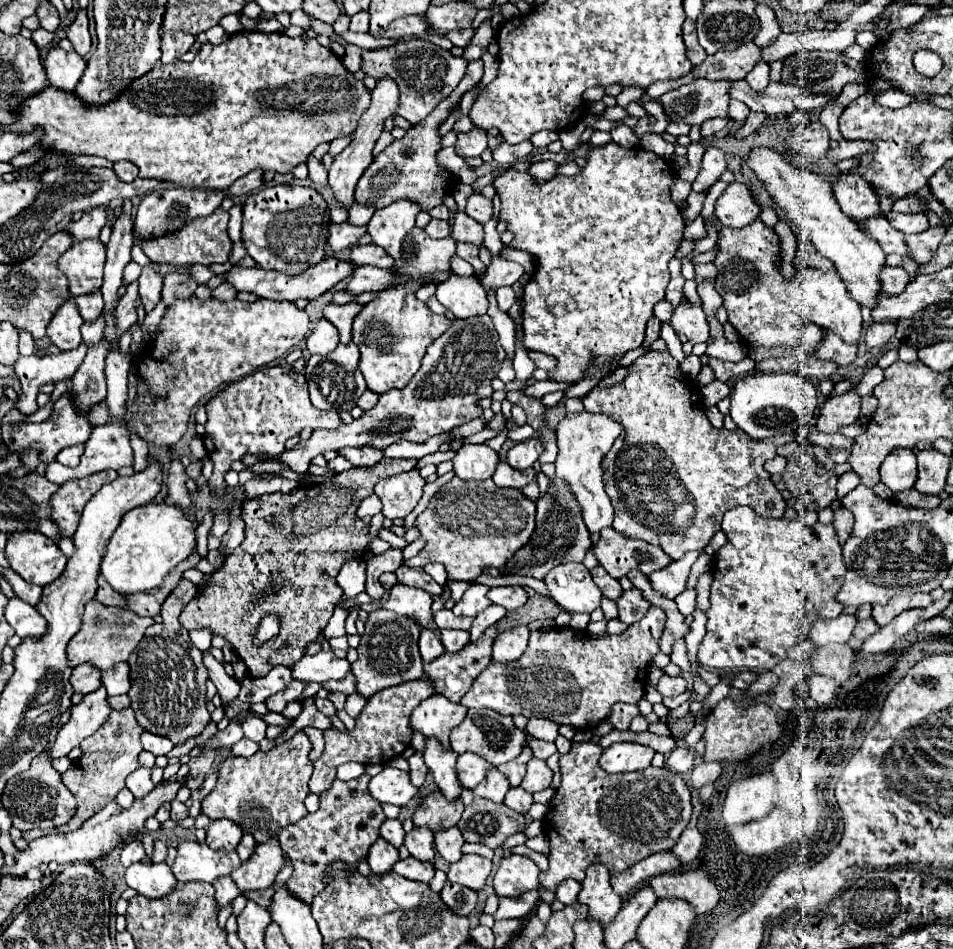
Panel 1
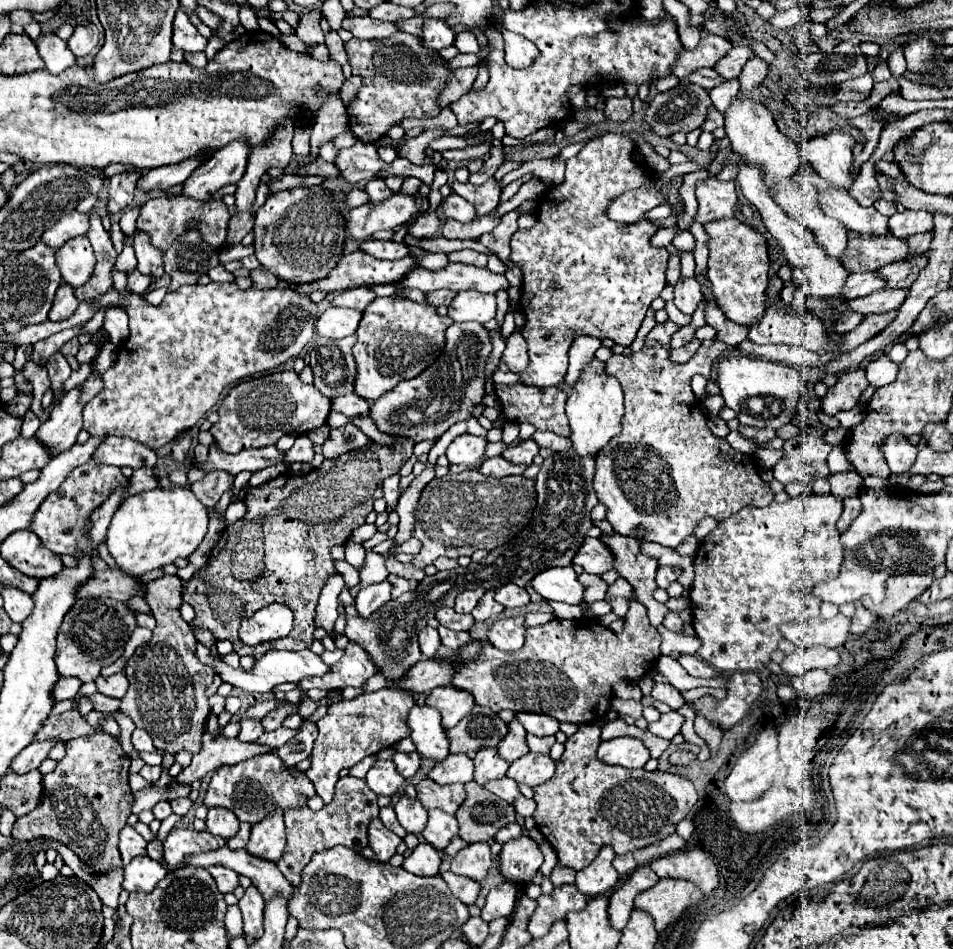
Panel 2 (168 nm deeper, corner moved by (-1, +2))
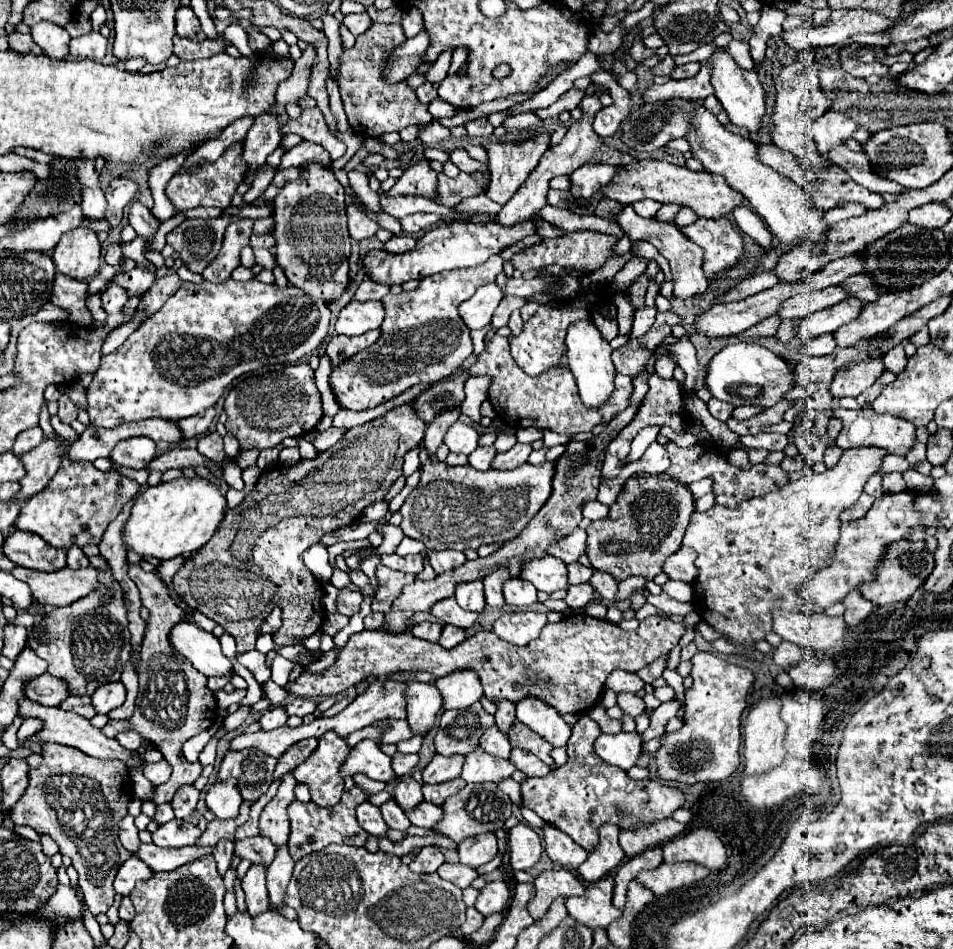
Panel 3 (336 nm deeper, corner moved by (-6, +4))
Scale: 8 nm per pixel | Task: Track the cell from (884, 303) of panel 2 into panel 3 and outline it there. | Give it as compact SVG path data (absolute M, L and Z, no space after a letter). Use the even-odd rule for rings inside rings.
M848 298L848 300L842 300L826 310L820 310L820 312L814 312L806 318L802 318L798 322L798 328L796 328L796 336L802 340L802 342L810 342L822 334L828 334L828 332L834 332L836 328L840 328L842 324L858 318L860 310L862 310L862 300L858 298Z

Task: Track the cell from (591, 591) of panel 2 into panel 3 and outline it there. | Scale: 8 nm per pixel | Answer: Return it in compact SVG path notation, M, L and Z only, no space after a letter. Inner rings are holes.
M590 584L570 586L570 588L568 588L568 594L566 594L566 598L564 598L564 602L568 604L568 608L574 608L574 610L576 610L576 608L586 606L586 604L590 602L592 594L594 594L594 588L592 588Z

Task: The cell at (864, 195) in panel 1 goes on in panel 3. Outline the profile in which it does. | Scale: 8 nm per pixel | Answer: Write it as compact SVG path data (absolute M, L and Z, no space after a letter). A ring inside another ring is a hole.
M828 110L812 124L812 134L818 146L818 152L826 156L834 144L842 144L842 140L852 136L856 128L858 124L848 114L840 114L838 110Z

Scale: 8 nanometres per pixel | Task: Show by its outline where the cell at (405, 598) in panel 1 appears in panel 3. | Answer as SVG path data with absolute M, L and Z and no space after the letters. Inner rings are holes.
M378 566L376 576L380 582L380 588L372 600L372 610L380 612L380 614L388 614L390 606L394 604L394 600L402 592L402 588L414 580L414 574L390 570L386 566Z

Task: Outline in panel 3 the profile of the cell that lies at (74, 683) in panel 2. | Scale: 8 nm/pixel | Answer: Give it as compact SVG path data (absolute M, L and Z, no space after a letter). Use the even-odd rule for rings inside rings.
M44 672L38 678L26 680L24 696L42 706L58 706L62 700L68 698L68 688L66 688L66 682Z

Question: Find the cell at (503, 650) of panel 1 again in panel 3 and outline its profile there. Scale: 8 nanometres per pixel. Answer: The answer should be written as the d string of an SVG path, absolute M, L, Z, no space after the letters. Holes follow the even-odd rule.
M512 612L502 614L494 622L494 634L502 640L526 646L528 642L536 640L540 636L540 630L546 626L546 614L544 612Z

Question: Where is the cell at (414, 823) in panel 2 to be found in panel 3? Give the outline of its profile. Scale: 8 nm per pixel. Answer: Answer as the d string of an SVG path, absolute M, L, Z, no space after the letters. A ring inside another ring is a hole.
M402 776L402 778L398 778L394 798L404 810L412 810L416 804L420 804L424 800L422 798L422 784L416 782L412 776Z

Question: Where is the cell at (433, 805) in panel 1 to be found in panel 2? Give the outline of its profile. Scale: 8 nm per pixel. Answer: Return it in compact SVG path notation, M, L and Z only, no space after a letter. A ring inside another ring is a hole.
M425 778L415 788L417 788L417 800L423 804L425 810L439 808L447 814L455 814L461 802L465 800L463 784L441 786L441 784L435 784L435 780Z

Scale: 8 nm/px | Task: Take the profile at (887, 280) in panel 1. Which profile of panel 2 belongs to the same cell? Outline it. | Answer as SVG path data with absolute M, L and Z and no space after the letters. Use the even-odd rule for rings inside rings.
M861 272L861 274L849 274L843 290L845 300L853 300L859 296L867 296L869 292L883 290L887 286L887 280L875 272Z

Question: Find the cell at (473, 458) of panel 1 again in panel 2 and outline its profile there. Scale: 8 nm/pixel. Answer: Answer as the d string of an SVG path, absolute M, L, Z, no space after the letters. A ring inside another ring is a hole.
M471 434L457 436L449 448L447 448L447 458L451 464L465 464L465 466L479 466L485 462L485 448L487 440Z

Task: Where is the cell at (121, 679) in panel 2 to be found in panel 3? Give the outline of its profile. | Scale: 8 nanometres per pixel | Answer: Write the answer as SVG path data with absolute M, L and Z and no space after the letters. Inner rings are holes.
M122 682L100 686L92 694L92 702L94 702L96 714L108 714L110 710L122 706L124 700L126 700L126 690L124 690L124 684Z

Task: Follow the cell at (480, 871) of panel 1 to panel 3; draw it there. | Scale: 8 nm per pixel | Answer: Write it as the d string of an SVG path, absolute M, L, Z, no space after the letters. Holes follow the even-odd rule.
M492 832L488 834L476 834L474 838L466 838L458 844L458 856L460 864L466 864L470 868L478 868L486 862L490 862L498 852L496 836Z

